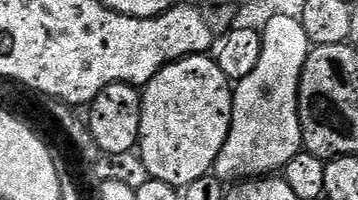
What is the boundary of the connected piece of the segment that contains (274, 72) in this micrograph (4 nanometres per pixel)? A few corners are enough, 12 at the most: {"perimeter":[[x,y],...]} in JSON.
{"perimeter":[[297,16],[261,29],[237,81],[223,182],[266,178],[303,151],[298,87],[312,47]]}

